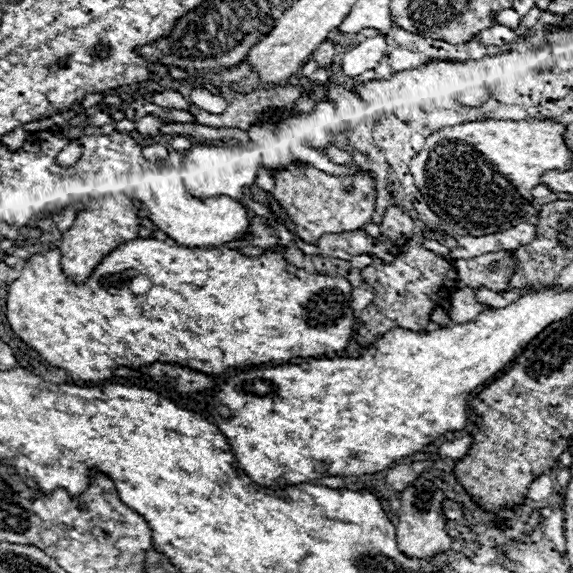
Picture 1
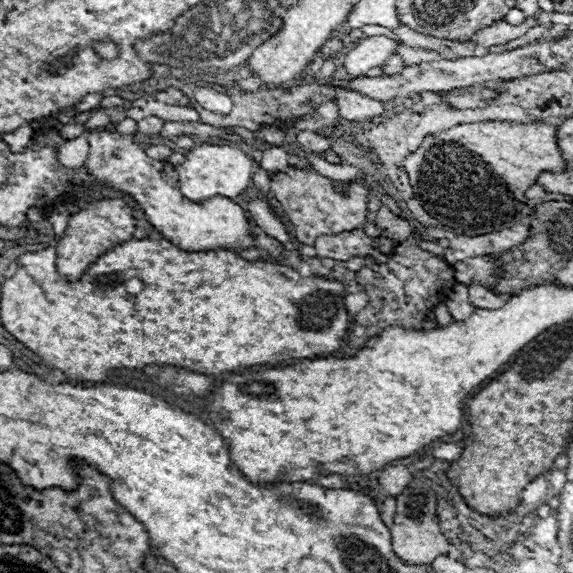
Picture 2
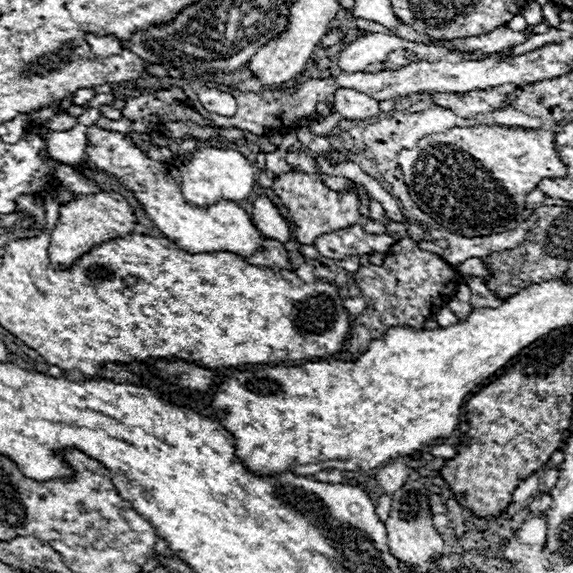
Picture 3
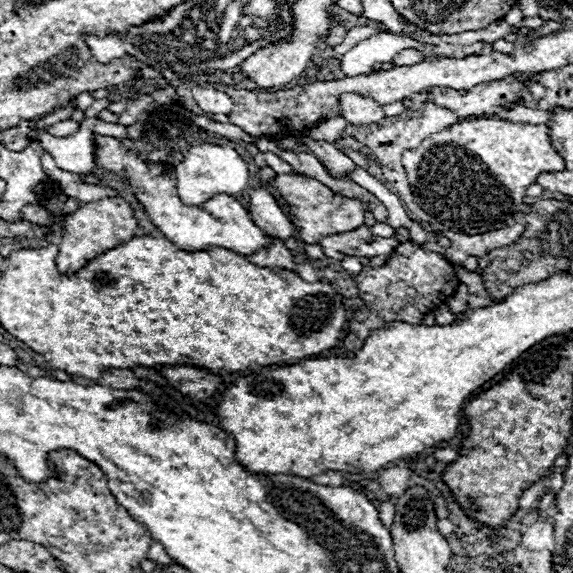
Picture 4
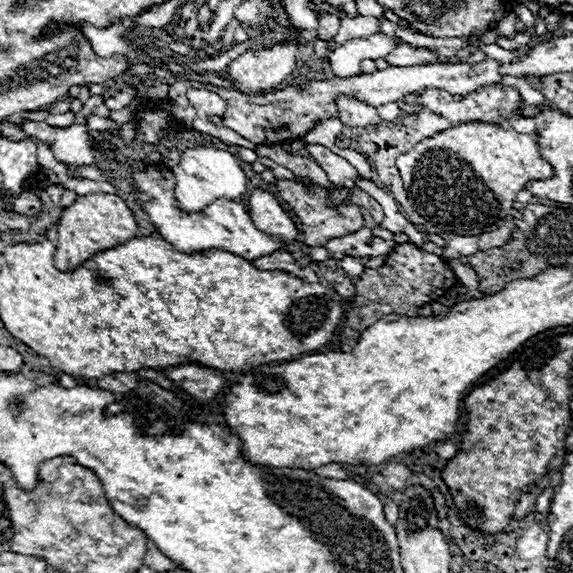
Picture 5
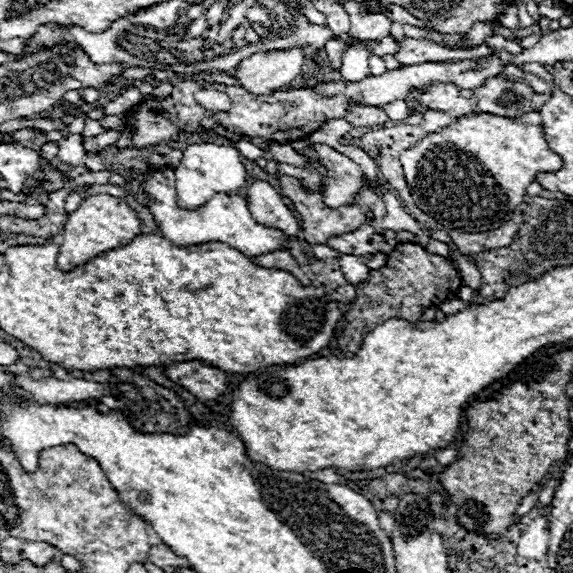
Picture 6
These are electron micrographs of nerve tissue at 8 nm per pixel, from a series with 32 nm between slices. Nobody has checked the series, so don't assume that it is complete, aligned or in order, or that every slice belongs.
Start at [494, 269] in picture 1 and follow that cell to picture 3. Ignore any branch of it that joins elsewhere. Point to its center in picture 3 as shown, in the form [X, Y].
[474, 267]

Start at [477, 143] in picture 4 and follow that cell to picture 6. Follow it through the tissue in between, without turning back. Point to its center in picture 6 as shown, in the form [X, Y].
[471, 174]

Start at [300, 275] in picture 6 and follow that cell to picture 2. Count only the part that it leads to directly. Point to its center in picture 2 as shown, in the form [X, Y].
[266, 249]

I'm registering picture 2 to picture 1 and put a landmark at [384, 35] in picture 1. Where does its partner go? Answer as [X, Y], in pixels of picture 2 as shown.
[389, 34]

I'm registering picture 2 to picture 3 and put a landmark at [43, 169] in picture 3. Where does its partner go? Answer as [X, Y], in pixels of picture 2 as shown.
[50, 180]

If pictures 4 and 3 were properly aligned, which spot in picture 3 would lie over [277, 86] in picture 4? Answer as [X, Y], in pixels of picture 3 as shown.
[278, 85]

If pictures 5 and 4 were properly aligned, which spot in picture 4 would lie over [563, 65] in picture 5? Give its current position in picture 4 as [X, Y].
[568, 57]

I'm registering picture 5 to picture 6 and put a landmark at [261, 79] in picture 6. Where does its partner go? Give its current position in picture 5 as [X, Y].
[251, 80]

